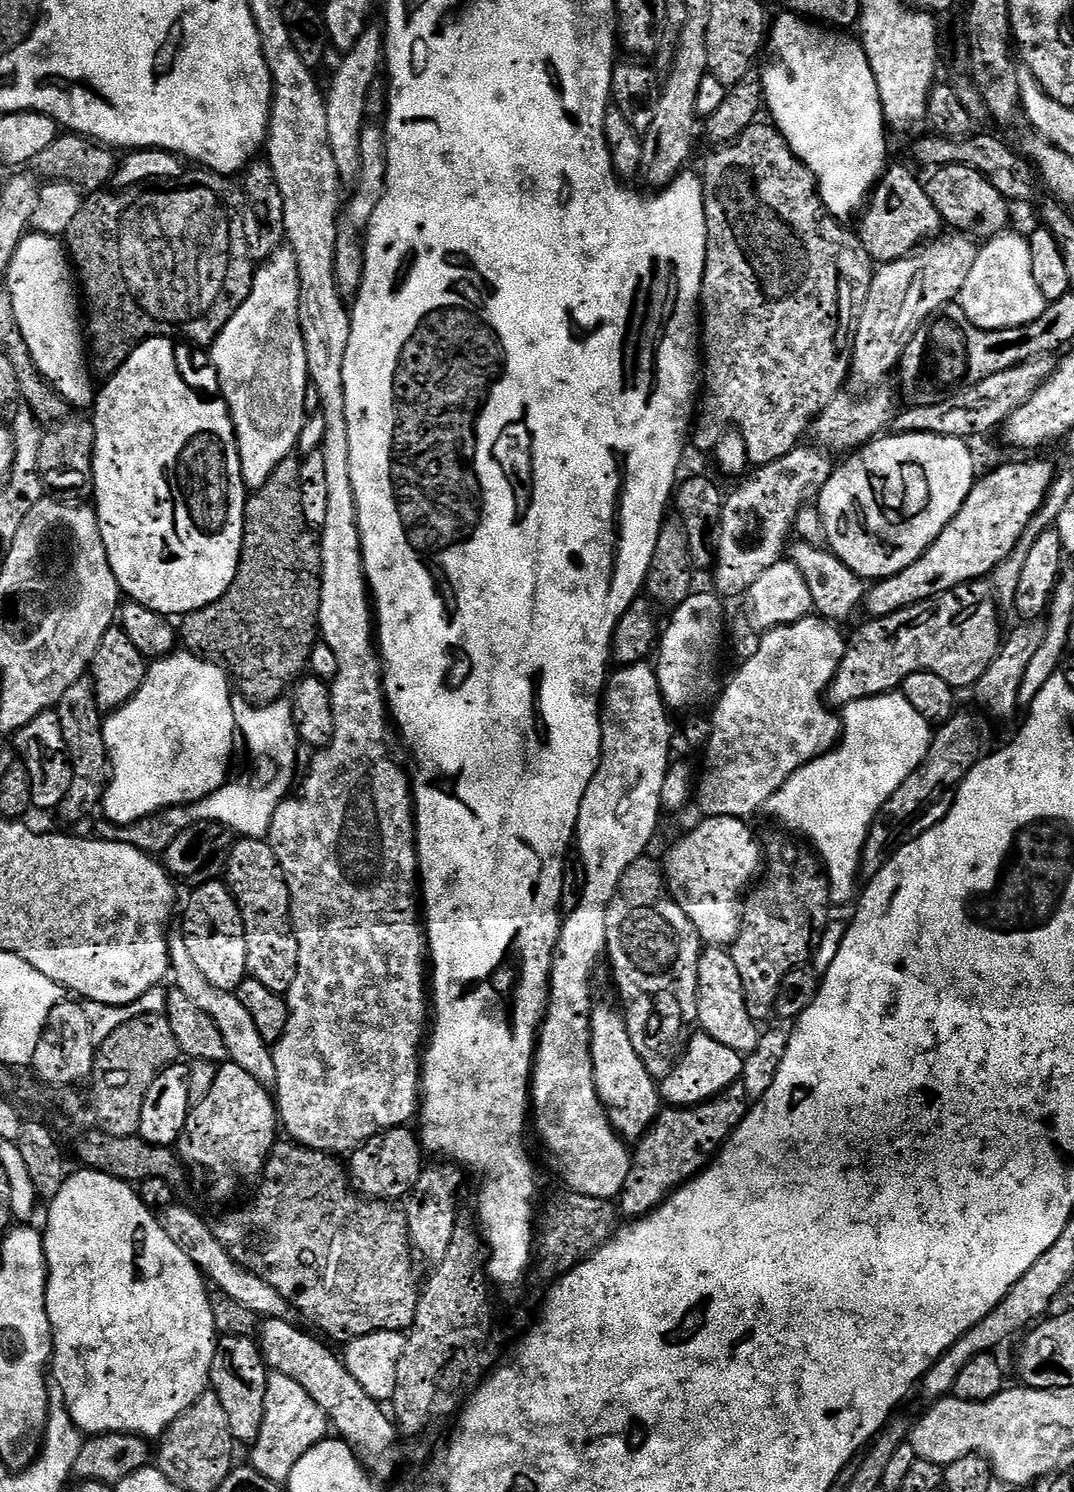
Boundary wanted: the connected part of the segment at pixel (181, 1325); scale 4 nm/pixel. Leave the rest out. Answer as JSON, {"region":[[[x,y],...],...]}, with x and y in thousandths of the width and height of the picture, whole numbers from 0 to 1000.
{"region":[[[85,784],[68,785],[63,791],[54,798],[54,800],[44,808],[45,824],[40,824],[41,842],[45,847],[45,864],[43,865],[43,878],[48,889],[47,922],[54,926],[60,935],[60,942],[65,945],[65,950],[82,962],[94,962],[100,960],[124,960],[135,964],[152,963],[155,958],[169,948],[189,933],[195,932],[194,922],[199,913],[203,893],[199,889],[199,881],[196,878],[196,865],[192,856],[185,849],[177,846],[162,832],[151,824],[146,813],[141,812],[130,805],[128,797],[118,791],[102,790],[102,787]]]}

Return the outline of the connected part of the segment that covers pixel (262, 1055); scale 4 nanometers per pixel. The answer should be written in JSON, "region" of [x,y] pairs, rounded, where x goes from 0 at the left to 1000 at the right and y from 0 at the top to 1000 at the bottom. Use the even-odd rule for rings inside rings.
{"region":[[[157,624],[156,647],[159,656],[164,656],[161,657],[162,661],[166,664],[169,664],[169,666],[173,666],[173,669],[177,669],[177,672],[181,672],[181,674],[184,674],[184,677],[188,677],[188,680],[199,682],[199,688],[203,688],[203,690],[207,693],[207,698],[210,698],[212,710],[225,714],[225,717],[229,717],[229,720],[233,720],[234,722],[240,723],[242,727],[256,727],[257,718],[255,717],[253,702],[246,698],[244,693],[240,693],[240,690],[236,688],[233,679],[225,675],[225,672],[222,672],[222,669],[217,666],[203,664],[203,661],[196,660],[186,652],[184,647],[181,645],[175,635],[173,635],[170,624]]]}

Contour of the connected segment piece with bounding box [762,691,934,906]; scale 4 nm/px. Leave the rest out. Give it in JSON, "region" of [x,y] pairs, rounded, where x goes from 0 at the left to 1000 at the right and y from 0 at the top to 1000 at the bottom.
{"region":[[[837,463],[787,472],[784,475],[784,490],[778,501],[747,513],[711,539],[710,546],[720,547],[730,554],[727,556],[742,561],[750,560],[745,562],[758,569],[767,580],[776,607],[792,607],[798,603],[801,573],[810,554],[829,532],[832,532],[832,529],[836,529],[836,527],[840,527],[840,524],[844,524],[844,521],[847,521],[847,519],[851,519],[851,516],[862,508],[868,499],[869,490],[869,486],[864,485],[862,481],[858,481],[858,479],[855,479],[855,476],[851,476],[851,473],[847,473]]]}

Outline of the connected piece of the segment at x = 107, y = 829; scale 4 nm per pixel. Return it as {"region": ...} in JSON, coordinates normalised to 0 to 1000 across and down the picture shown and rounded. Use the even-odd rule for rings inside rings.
{"region":[[[226,468],[217,468],[218,481],[223,495],[231,501],[231,513],[223,521],[213,522],[202,531],[196,532],[182,539],[170,542],[154,542],[142,547],[132,548],[124,552],[109,554],[94,552],[92,560],[99,563],[113,563],[115,566],[124,566],[128,570],[139,572],[152,572],[158,564],[169,556],[186,550],[203,551],[220,558],[221,561],[245,563],[251,556],[255,543],[265,534],[273,530],[277,514],[276,501],[277,494],[272,485],[272,473],[267,468],[256,469],[253,472],[237,473]],[[272,522],[273,525],[272,525]]]}

